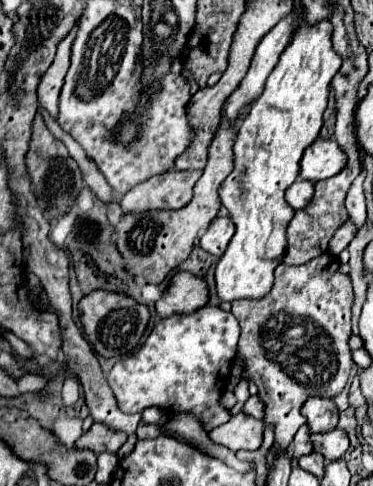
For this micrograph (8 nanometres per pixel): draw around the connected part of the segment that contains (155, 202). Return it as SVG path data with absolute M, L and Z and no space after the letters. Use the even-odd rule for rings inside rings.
M171 170L167 174L159 174L131 188L123 200L123 212L135 210L177 210L189 204L193 198L193 186L201 178L203 170Z

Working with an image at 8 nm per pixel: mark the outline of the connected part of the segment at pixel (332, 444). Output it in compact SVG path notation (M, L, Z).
M335 428L331 432L323 432L323 434L311 434L311 442L315 446L315 452L323 454L327 458L327 462L339 460L349 448L349 438L339 428Z

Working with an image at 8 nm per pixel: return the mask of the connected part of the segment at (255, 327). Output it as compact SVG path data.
M323 254L319 258L313 258L303 266L279 264L279 268L275 270L273 288L267 296L259 300L243 298L231 302L233 306L231 312L241 326L237 354L247 360L245 372L259 388L259 398L265 404L263 422L275 426L275 444L269 450L267 466L271 466L279 450L285 450L289 446L299 426L305 424L305 416L301 414L301 406L305 404L305 400L309 400L311 396L333 398L345 388L349 372L353 368L351 348L347 344L351 336L353 288L351 288L351 278L339 272L339 264L341 264L339 258L333 254Z

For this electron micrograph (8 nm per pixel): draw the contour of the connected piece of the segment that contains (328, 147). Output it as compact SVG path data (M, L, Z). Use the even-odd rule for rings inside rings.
M317 138L303 154L301 158L301 172L299 178L319 182L327 180L343 170L347 162L347 156L343 150L339 150L339 144L335 140L323 140Z

